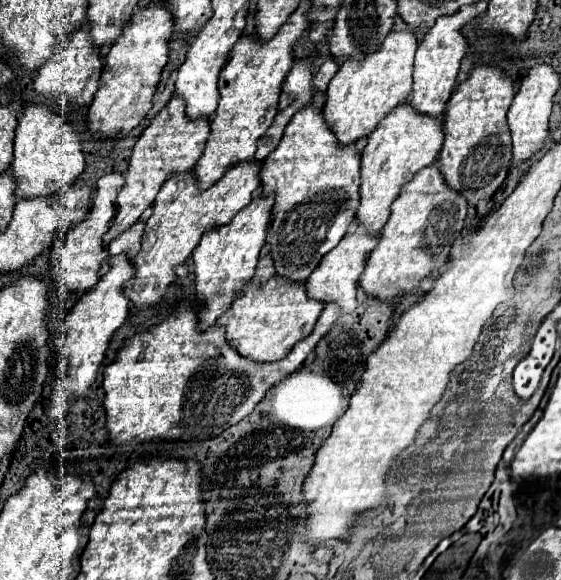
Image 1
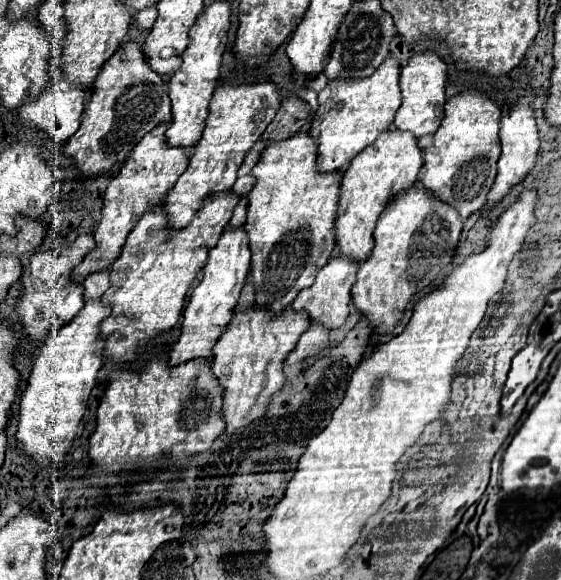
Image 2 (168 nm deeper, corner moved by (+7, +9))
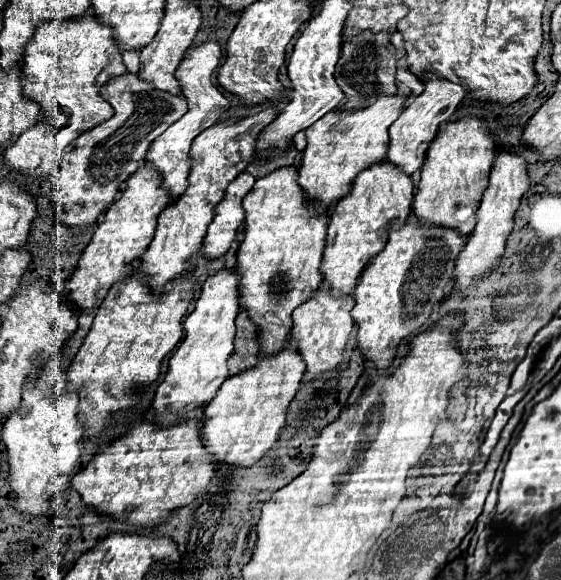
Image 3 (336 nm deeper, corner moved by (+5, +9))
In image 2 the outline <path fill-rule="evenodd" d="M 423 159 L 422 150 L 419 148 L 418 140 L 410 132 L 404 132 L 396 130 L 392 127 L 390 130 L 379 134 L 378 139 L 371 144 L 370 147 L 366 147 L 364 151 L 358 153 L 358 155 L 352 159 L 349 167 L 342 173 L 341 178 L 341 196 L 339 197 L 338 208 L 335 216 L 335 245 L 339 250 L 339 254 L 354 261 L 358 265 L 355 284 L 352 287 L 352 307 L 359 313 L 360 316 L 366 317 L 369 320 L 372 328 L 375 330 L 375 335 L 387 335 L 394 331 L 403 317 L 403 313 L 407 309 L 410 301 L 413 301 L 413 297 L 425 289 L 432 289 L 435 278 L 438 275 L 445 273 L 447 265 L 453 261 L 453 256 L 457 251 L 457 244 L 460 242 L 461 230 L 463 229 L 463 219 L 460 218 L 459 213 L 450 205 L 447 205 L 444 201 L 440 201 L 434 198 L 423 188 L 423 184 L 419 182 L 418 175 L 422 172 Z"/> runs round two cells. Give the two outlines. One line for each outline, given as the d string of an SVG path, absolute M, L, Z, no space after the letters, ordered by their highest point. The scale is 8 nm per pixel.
M394 127L379 134L378 139L370 147L366 147L352 159L349 167L342 173L341 196L335 216L334 238L339 254L351 259L356 265L369 258L374 247L373 233L379 216L396 195L403 194L418 181L418 175L422 172L422 168L422 150L419 148L418 140L410 132L399 131Z
M416 181L409 190L389 202L387 208L379 216L374 229L374 247L369 258L358 265L355 284L352 287L352 307L360 316L369 320L375 335L387 335L394 331L403 317L413 297L425 289L432 289L435 278L445 273L447 265L453 261L460 242L463 219L459 213L444 201L434 198Z

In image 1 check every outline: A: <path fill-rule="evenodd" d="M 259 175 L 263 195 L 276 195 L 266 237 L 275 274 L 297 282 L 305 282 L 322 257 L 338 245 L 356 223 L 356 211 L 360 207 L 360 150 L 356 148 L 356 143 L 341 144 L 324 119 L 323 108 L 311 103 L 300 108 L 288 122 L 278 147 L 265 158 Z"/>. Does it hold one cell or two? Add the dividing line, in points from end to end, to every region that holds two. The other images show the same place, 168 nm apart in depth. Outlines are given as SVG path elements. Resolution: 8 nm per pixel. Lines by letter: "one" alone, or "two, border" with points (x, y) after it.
A: one

